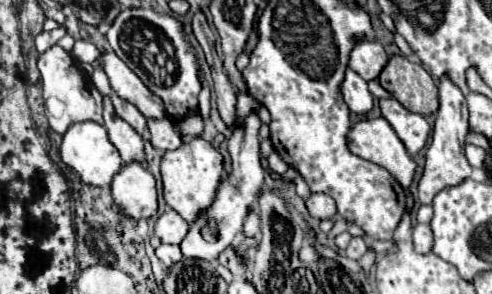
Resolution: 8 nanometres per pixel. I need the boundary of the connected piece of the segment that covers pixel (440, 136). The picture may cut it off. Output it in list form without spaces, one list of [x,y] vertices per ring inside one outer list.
[[[444,76],[438,80],[438,90],[440,90],[440,108],[436,114],[436,124],[434,124],[434,134],[432,134],[432,144],[426,150],[426,164],[422,178],[418,182],[418,198],[422,204],[432,204],[432,198],[448,188],[460,184],[464,178],[472,174],[472,166],[468,164],[464,156],[464,138],[468,134],[468,108],[462,92]]]

